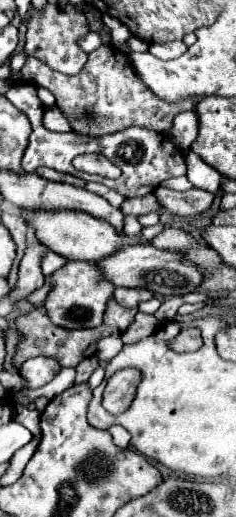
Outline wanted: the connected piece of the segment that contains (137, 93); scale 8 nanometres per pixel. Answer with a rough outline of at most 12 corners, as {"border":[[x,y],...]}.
{"border":[[107,44],[79,76],[27,56],[71,130],[101,138],[131,126],[167,134],[201,100],[153,96]]}

